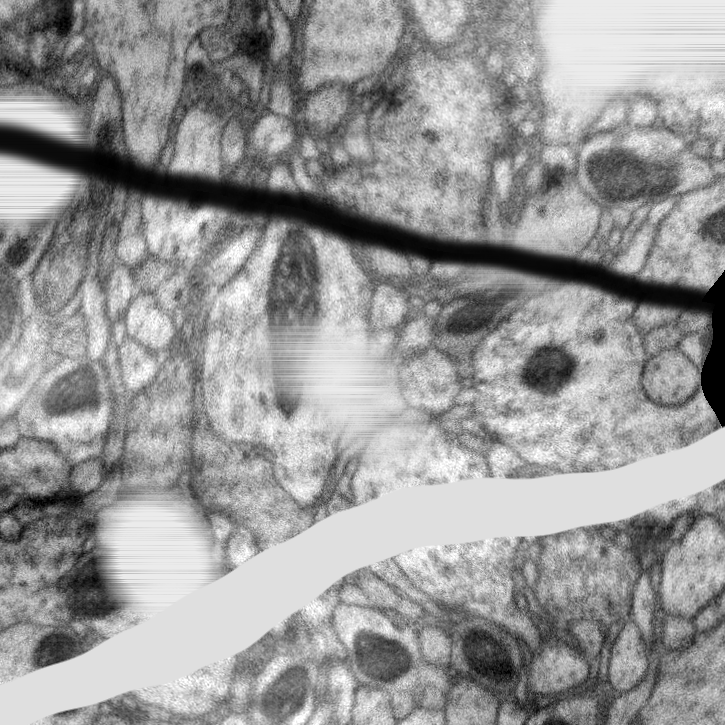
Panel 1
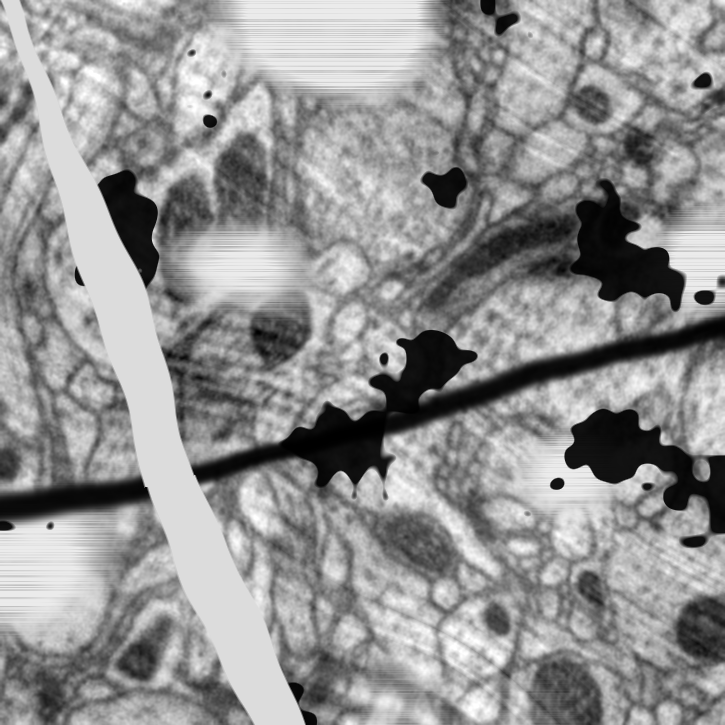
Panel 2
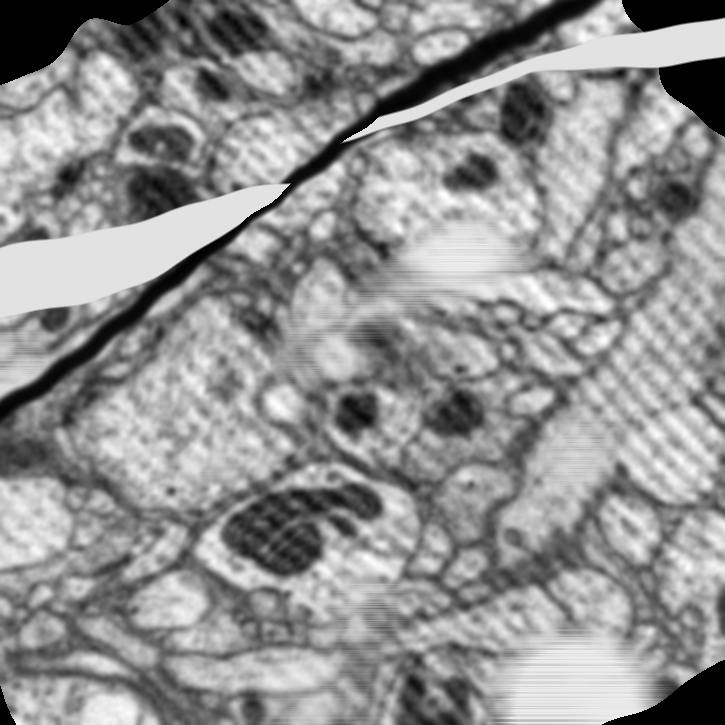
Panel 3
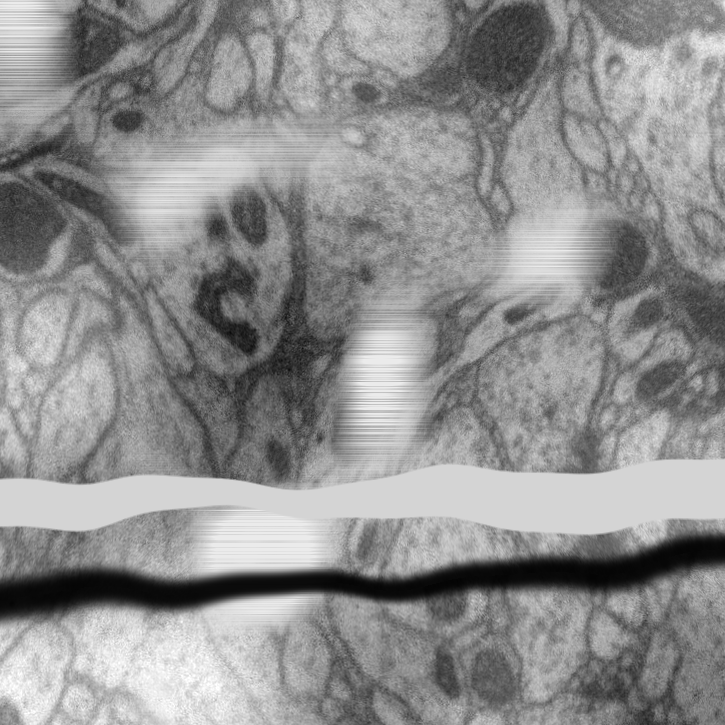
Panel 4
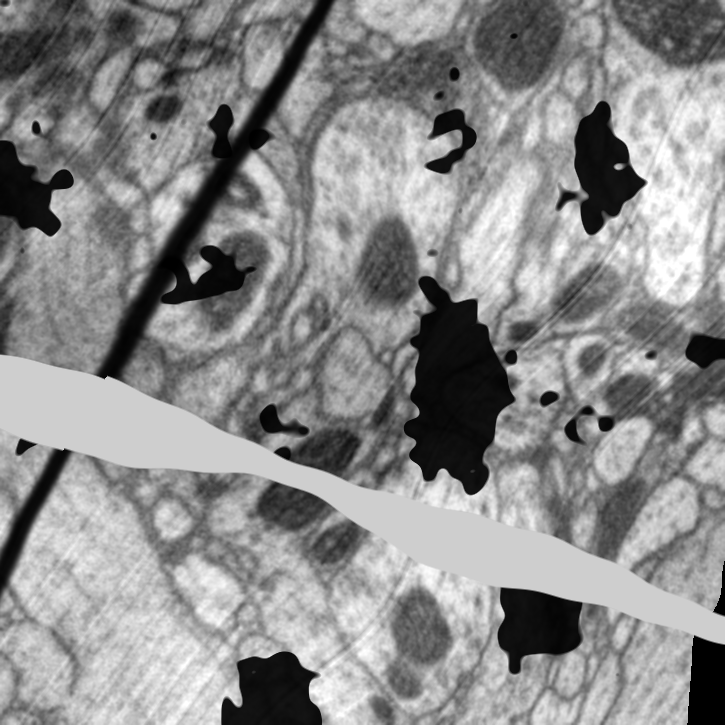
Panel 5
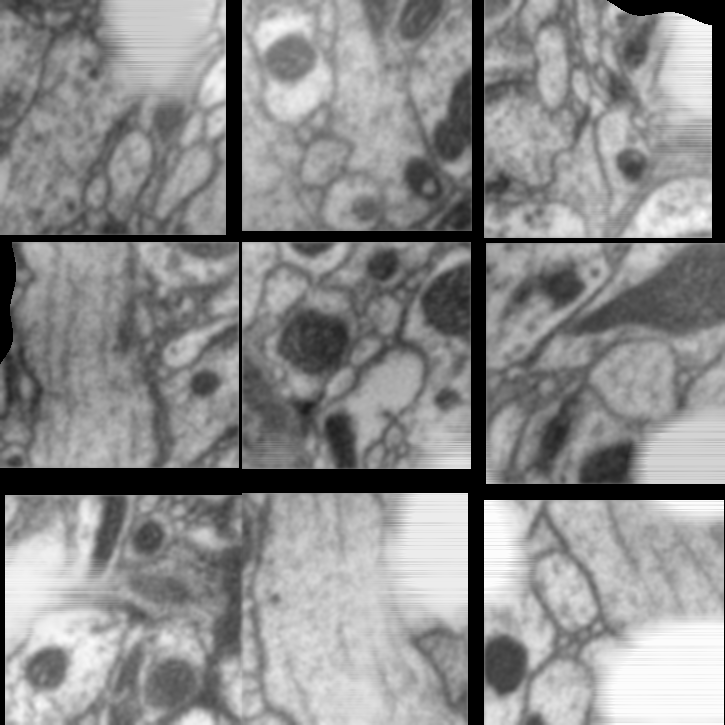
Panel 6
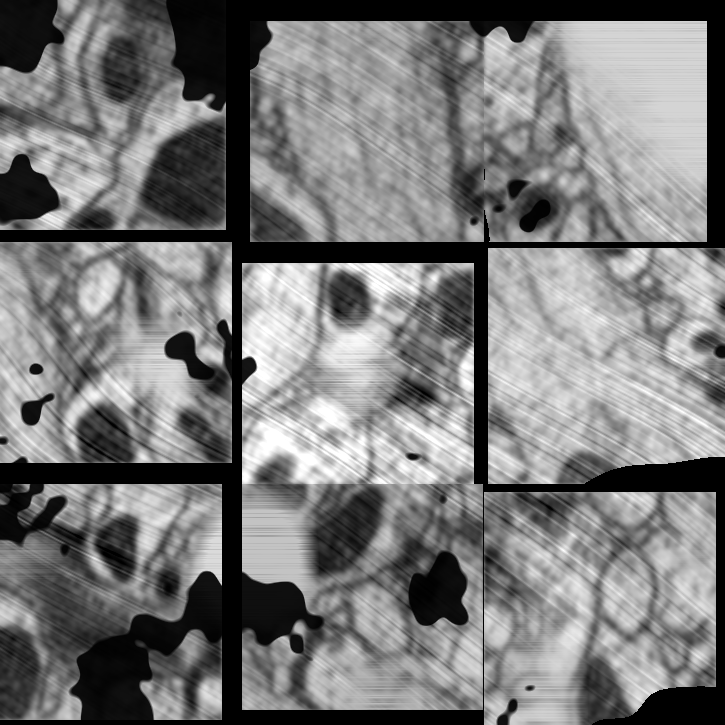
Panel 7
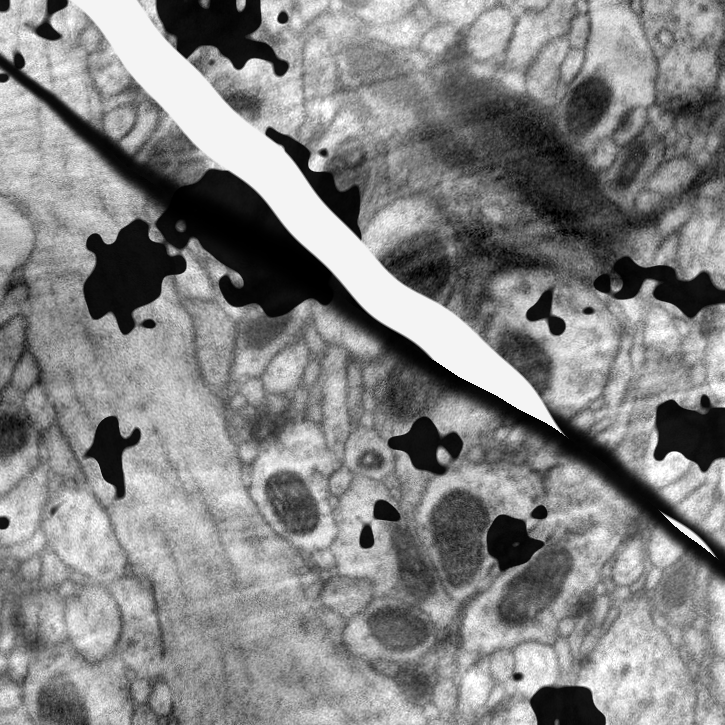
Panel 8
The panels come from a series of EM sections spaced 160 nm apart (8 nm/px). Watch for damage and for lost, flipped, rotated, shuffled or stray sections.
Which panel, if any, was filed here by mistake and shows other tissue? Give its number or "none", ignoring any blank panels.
none

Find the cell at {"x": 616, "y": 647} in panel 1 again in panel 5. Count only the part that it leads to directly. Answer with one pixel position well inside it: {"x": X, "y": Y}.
{"x": 571, "y": 676}

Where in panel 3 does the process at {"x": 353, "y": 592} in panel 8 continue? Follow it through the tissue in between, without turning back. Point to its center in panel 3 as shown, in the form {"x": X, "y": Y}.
{"x": 622, "y": 270}

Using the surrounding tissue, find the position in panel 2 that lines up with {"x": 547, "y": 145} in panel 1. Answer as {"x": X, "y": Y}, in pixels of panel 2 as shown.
{"x": 533, "y": 84}

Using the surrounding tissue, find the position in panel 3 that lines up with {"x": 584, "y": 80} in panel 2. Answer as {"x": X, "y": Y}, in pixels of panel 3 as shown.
{"x": 42, "y": 331}

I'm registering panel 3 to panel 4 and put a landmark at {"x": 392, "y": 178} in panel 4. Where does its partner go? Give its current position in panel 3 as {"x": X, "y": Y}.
{"x": 166, "y": 445}

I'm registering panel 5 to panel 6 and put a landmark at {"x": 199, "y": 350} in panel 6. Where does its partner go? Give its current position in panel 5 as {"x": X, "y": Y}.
{"x": 174, "y": 71}

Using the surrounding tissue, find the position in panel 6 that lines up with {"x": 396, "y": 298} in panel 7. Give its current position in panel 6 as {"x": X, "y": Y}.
{"x": 94, "y": 665}

